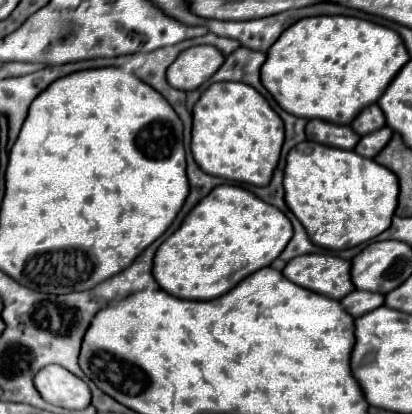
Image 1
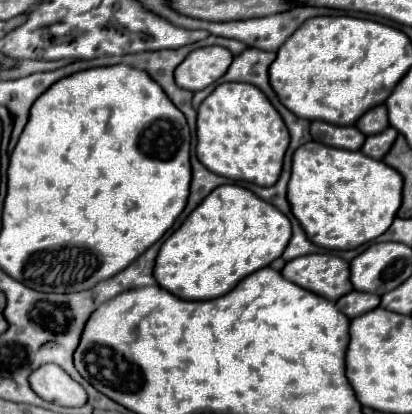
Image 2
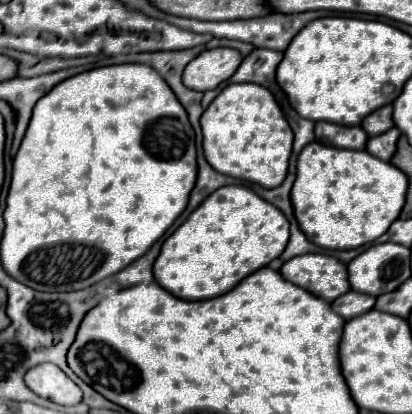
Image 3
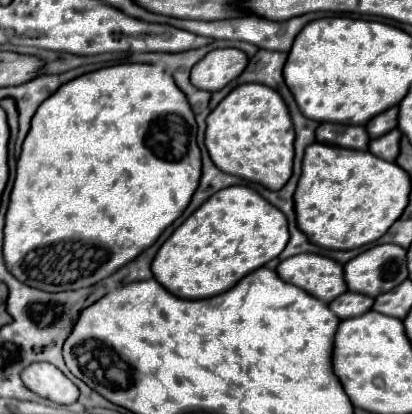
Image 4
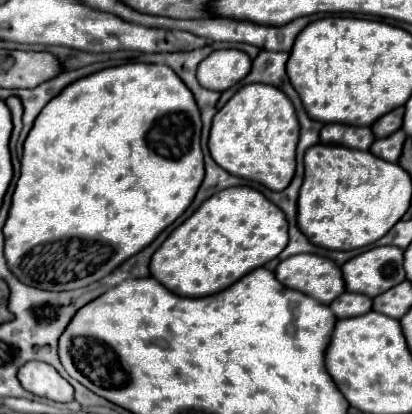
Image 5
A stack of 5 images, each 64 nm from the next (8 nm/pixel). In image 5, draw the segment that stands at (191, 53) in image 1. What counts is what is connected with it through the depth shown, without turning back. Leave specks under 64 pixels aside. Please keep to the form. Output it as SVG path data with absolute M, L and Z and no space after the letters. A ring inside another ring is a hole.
M216 50L200 62L198 80L208 90L224 92L240 82L252 68L252 60L240 50Z

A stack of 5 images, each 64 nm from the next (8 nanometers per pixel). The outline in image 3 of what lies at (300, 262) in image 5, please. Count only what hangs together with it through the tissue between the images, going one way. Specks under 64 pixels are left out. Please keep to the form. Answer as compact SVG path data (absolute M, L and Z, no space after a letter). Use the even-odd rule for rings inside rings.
M326 254L294 256L282 264L280 274L284 280L308 290L326 302L332 302L350 290L346 264Z

